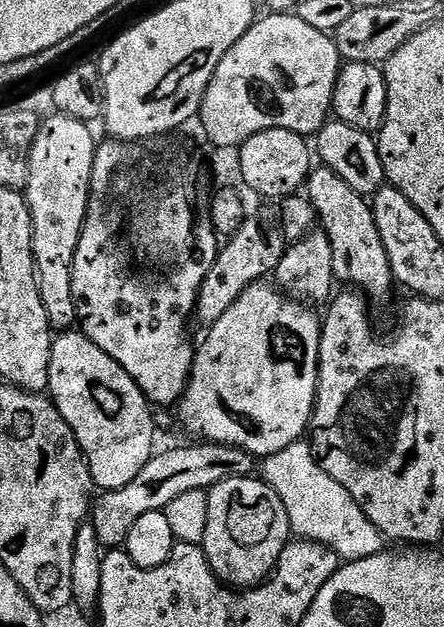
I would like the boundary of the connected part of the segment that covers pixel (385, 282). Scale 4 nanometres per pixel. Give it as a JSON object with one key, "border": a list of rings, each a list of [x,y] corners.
{"border":[[[325,167],[311,168],[304,193],[318,212],[321,232],[326,233],[328,243],[332,243],[335,278],[339,282],[347,281],[350,284],[347,286],[361,291],[371,302],[384,300],[396,282],[388,263],[388,251],[384,251],[384,239],[380,239],[380,231],[376,228],[371,202],[367,198],[365,201],[355,186],[344,183],[336,171]]]}

